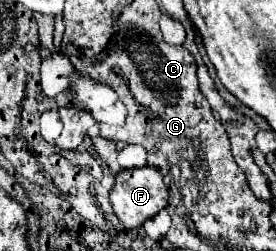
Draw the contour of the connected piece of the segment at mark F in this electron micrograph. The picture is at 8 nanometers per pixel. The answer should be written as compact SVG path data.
M152 166L122 170L116 176L116 184L110 192L110 202L112 202L114 214L120 218L120 222L126 228L138 228L148 218L154 218L154 214L158 214L160 210L164 210L168 206L168 188L164 184L162 174L158 174L158 170Z

